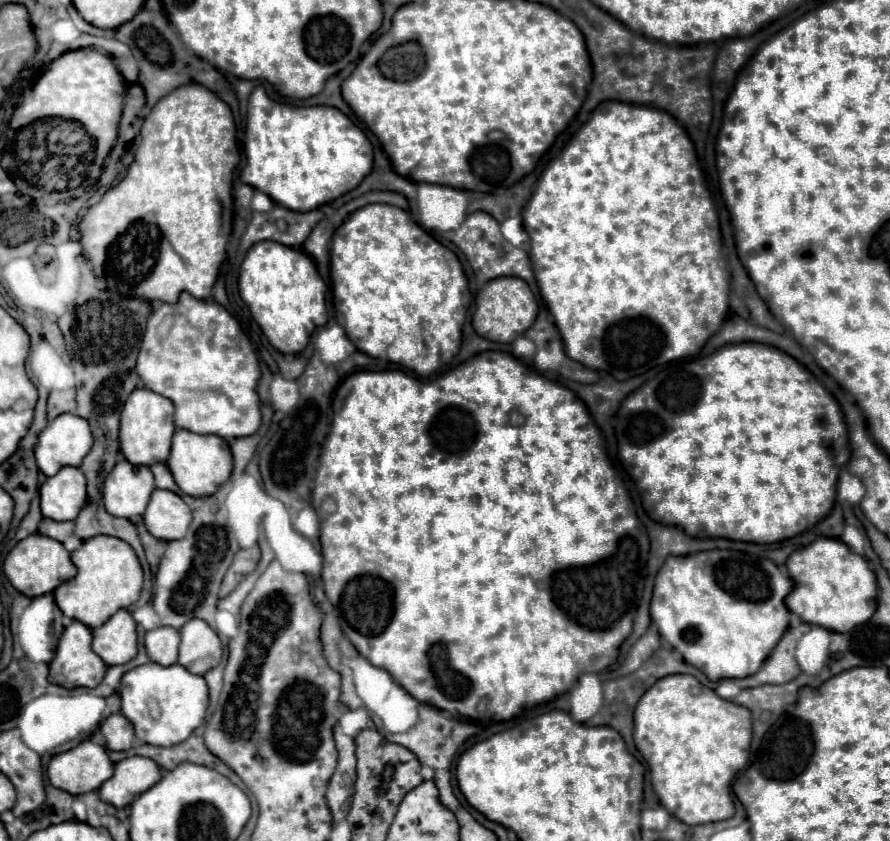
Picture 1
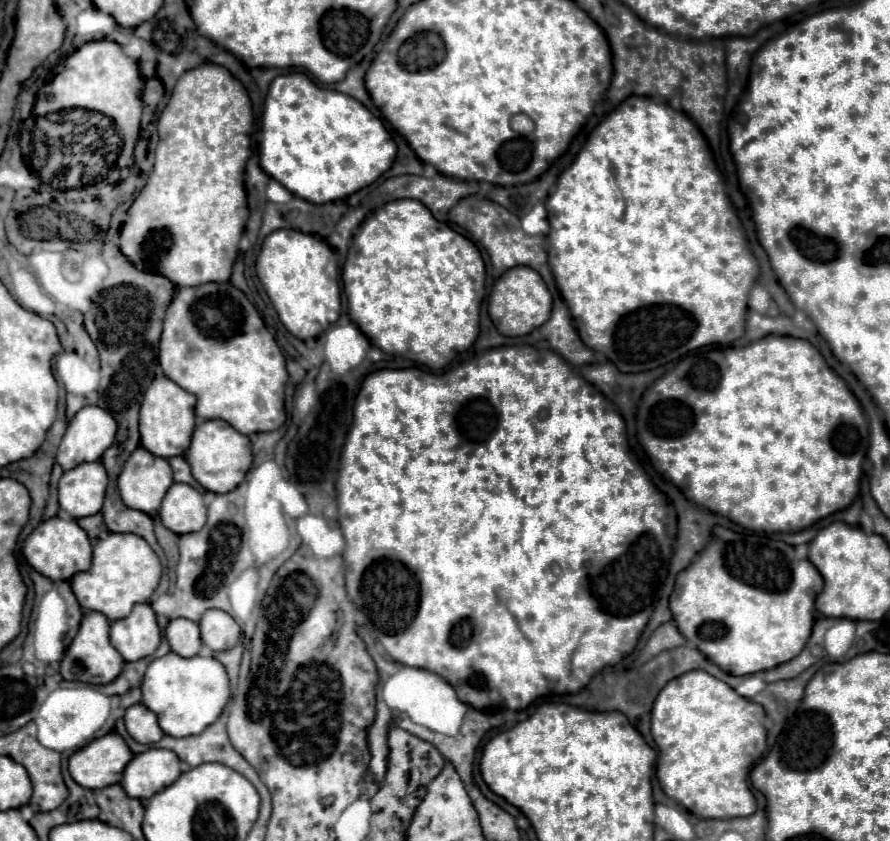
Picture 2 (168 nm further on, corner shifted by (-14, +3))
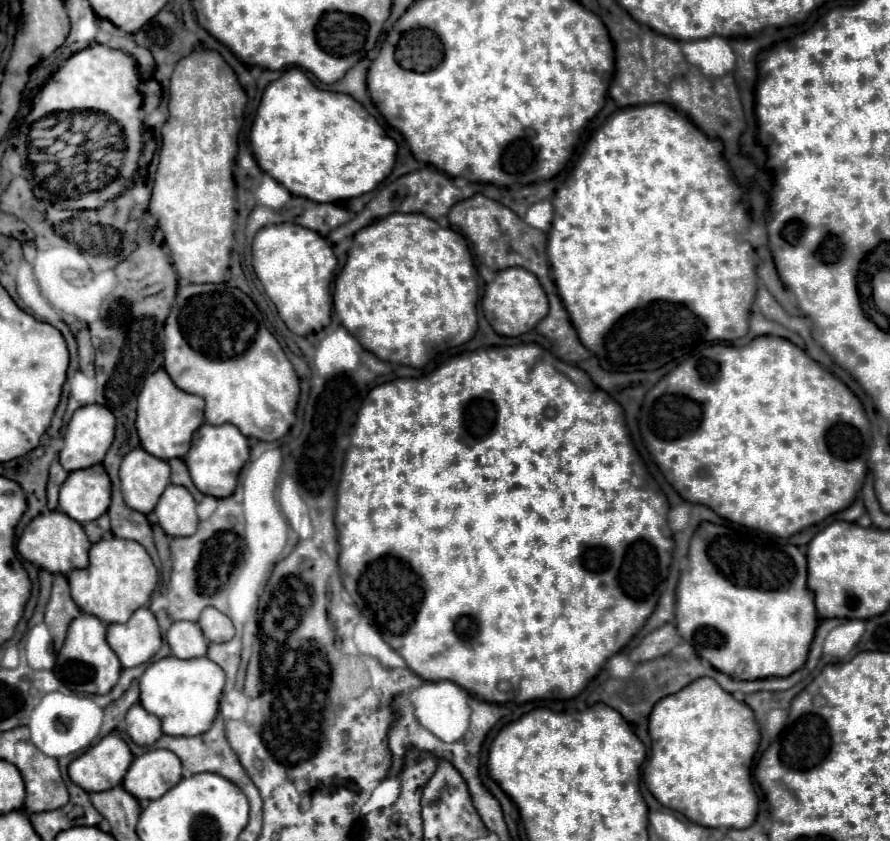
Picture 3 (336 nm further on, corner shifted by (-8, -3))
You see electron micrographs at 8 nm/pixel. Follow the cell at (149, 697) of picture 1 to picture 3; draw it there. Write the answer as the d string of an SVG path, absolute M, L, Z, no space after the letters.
M164 657L152 663L140 677L140 703L144 709L160 717L166 735L200 735L212 727L212 721L218 715L218 699L224 681L224 671L208 657L188 661Z

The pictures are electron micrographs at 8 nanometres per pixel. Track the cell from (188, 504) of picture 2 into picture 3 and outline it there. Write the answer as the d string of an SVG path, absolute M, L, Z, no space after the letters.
M168 485L154 509L160 527L172 537L192 535L198 527L196 501L186 487Z

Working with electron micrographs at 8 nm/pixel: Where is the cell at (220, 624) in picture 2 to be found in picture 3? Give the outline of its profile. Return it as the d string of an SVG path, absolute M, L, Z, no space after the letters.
M206 607L202 611L198 625L200 625L200 629L204 629L204 635L208 637L208 641L216 641L216 643L230 641L236 633L232 621L214 607Z

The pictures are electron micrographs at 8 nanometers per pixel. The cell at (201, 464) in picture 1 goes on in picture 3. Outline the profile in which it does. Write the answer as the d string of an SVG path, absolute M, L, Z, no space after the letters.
M204 423L198 431L196 437L192 439L192 447L186 455L186 465L190 471L190 477L194 485L204 493L212 497L230 497L236 487L238 473L242 465L248 461L248 439L240 433L240 429L232 423L224 425L210 425Z

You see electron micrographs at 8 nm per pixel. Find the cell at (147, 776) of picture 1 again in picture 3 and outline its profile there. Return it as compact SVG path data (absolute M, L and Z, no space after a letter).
M152 749L136 757L122 781L138 801L160 799L182 779L182 763L168 749Z

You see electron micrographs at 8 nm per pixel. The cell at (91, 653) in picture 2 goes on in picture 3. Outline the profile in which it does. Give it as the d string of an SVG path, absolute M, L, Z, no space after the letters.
M88 613L76 617L76 621L72 621L72 625L68 627L66 641L56 657L56 667L54 667L56 677L74 693L104 695L118 683L120 671L122 665L106 641L106 625L98 617Z

